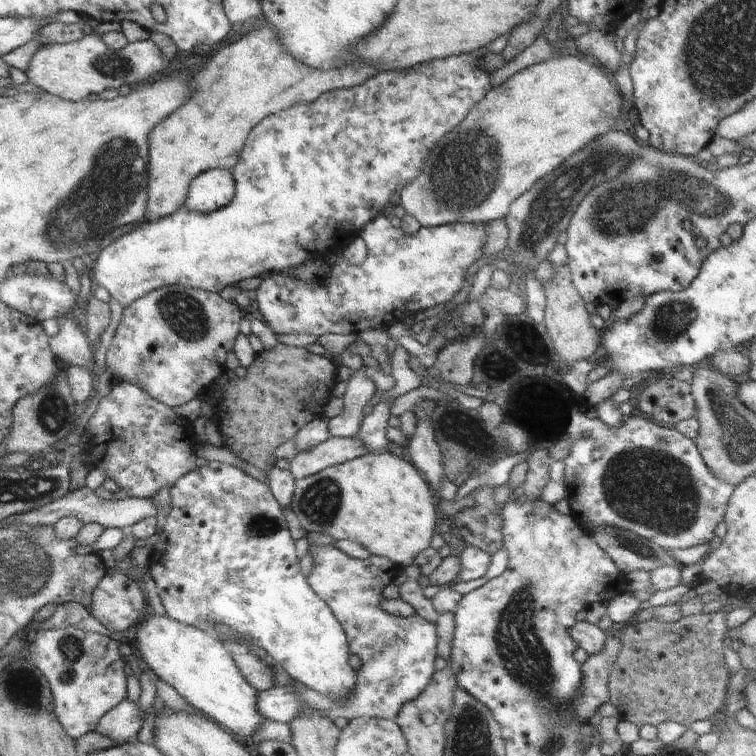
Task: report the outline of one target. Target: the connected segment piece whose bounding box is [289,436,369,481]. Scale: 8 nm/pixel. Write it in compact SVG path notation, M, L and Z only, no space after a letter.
M330 437L316 448L297 453L290 462L289 471L295 480L300 480L323 468L337 465L365 455L369 450L367 446L356 437Z

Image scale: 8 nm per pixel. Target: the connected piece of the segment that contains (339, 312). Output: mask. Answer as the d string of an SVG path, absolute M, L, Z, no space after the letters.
M388 212L382 213L371 220L360 234L367 246L367 256L362 265L350 264L342 250L334 252L338 260L331 266L329 278L320 282L305 282L298 277L273 273L263 279L256 289L258 308L277 335L304 333L317 338L326 333L355 333L358 336L381 333L390 325L402 322L409 313L414 317L419 310L448 302L461 290L465 283L466 270L483 255L489 224L462 221L437 227L422 226L414 235L410 235L400 227L392 226Z

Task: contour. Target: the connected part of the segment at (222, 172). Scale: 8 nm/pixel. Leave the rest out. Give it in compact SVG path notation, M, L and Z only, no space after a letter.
M208 169L192 178L183 206L197 213L224 208L235 195L235 178L228 169Z

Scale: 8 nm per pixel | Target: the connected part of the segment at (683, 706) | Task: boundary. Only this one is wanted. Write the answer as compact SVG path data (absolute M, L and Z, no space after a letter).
M725 594L720 598L722 609L713 613L696 613L687 617L680 617L671 623L661 623L654 619L647 621L630 622L621 634L622 648L618 653L616 662L610 670L608 684L610 701L624 706L624 714L640 714L644 722L636 726L654 725L664 721L674 721L682 726L691 726L696 720L710 719L714 713L725 709L728 697L727 685L729 683L728 667L724 659L724 634L727 631L726 614L732 611L738 595Z

